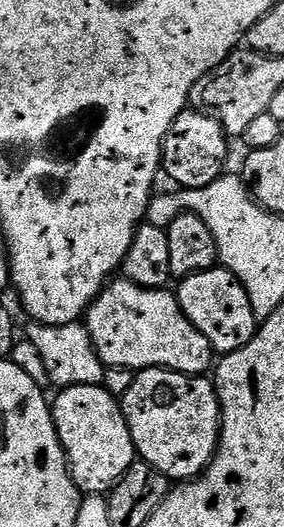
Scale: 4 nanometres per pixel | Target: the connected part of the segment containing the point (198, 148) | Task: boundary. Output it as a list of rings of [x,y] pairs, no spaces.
[[[187,111],[182,113],[172,123],[172,131],[168,131],[166,141],[162,144],[162,168],[175,181],[175,186],[184,189],[199,189],[216,183],[216,179],[223,176],[226,156],[230,153],[231,142],[222,124],[216,117],[201,111]]]

